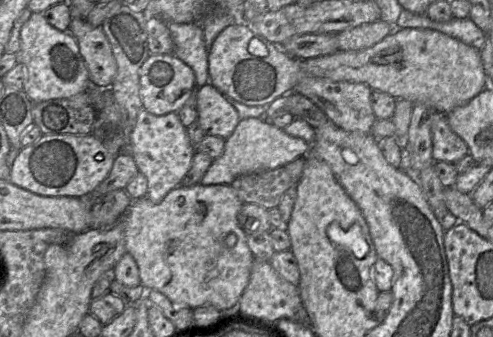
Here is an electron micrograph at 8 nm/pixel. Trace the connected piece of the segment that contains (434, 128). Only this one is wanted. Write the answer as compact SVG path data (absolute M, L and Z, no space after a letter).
M435 112L431 122L432 158L455 164L469 153L466 143L449 126L446 114Z

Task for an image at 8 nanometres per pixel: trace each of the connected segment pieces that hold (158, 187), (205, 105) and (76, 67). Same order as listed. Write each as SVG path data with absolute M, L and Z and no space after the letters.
M142 109L134 129L129 136L129 153L134 158L138 171L147 179L147 199L160 203L163 198L181 182L190 169L196 152L177 113L162 116L153 115Z
M212 84L196 88L197 121L205 135L228 139L241 120L228 99Z
M32 13L23 25L17 55L26 69L23 91L33 103L70 98L90 87L89 73L75 38L51 26L42 13Z

